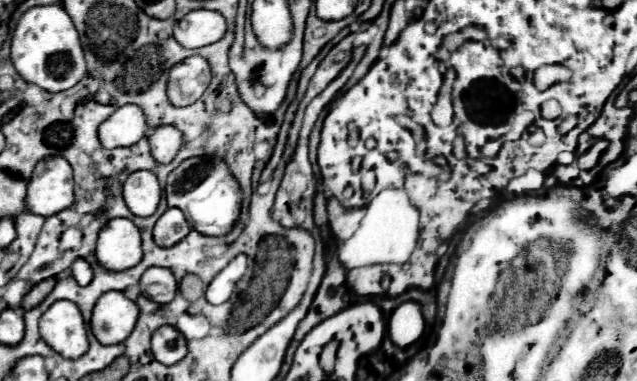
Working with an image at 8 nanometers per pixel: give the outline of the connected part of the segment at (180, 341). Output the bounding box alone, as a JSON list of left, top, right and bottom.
[151,326,187,364]

